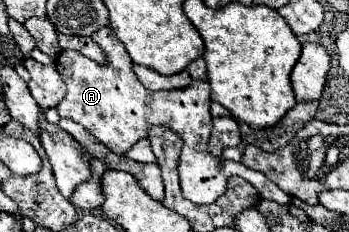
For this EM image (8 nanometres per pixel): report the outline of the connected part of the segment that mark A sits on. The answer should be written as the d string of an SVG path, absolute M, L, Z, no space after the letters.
M101 27L91 37L107 53L109 65L97 65L95 61L75 51L61 51L61 55L55 61L55 67L59 67L59 73L67 85L67 95L59 103L61 117L73 119L75 123L83 125L97 141L101 141L109 151L117 155L123 155L139 139L147 137L147 129L151 125L171 127L183 139L183 151L179 159L179 183L183 195L197 205L213 203L219 195L223 195L225 183L231 175L241 175L243 179L247 179L265 199L277 203L291 201L291 197L287 197L287 193L281 191L263 173L253 171L243 163L233 163L223 157L213 157L207 151L209 131L211 131L211 113L209 113L211 97L209 97L209 83L205 79L197 79L195 83L183 89L149 91L135 77L131 69L133 61L129 53L123 49L123 43L117 41L111 27Z

